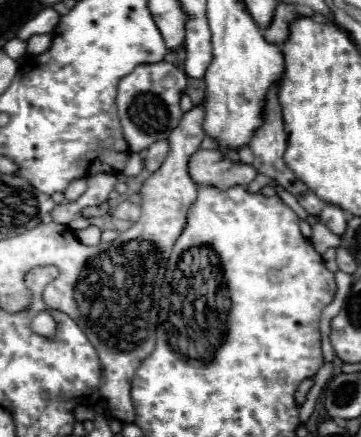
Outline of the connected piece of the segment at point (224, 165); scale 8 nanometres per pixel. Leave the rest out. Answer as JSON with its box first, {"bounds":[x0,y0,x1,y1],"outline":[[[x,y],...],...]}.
{"bounds":[191,150,257,188],"outline":[[[197,150],[191,156],[191,178],[197,184],[213,184],[219,188],[235,184],[251,184],[257,176],[255,166],[229,160],[221,150]]]}

